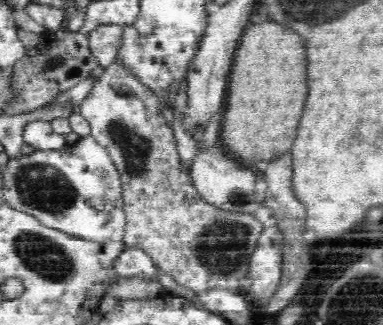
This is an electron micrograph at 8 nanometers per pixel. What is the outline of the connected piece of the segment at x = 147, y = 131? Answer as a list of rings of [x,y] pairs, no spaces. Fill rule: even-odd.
[[[117,57],[113,63],[110,63],[104,68],[101,74],[99,83],[93,87],[93,91],[87,95],[87,97],[80,103],[79,109],[81,115],[87,119],[90,123],[91,131],[90,135],[99,145],[106,147],[108,154],[114,161],[116,169],[119,171],[121,177],[121,190],[122,190],[122,201],[123,208],[126,215],[126,224],[124,227],[124,241],[128,248],[141,247],[149,253],[152,260],[155,262],[157,267],[160,267],[165,273],[171,275],[174,280],[193,290],[194,292],[209,291],[211,289],[224,289],[225,291],[232,291],[233,293],[243,294],[245,290],[241,281],[247,278],[249,273],[249,265],[251,265],[251,257],[259,244],[261,232],[264,230],[263,223],[259,221],[259,217],[256,217],[254,213],[240,212],[240,211],[229,211],[229,209],[222,209],[210,203],[203,194],[195,188],[195,183],[192,177],[192,167],[189,167],[187,161],[181,159],[179,155],[179,145],[177,145],[177,137],[175,137],[175,129],[171,125],[171,121],[167,117],[163,116],[161,111],[161,99],[159,94],[149,86],[149,84],[143,82],[135,70],[131,66],[125,66],[123,60]]]

